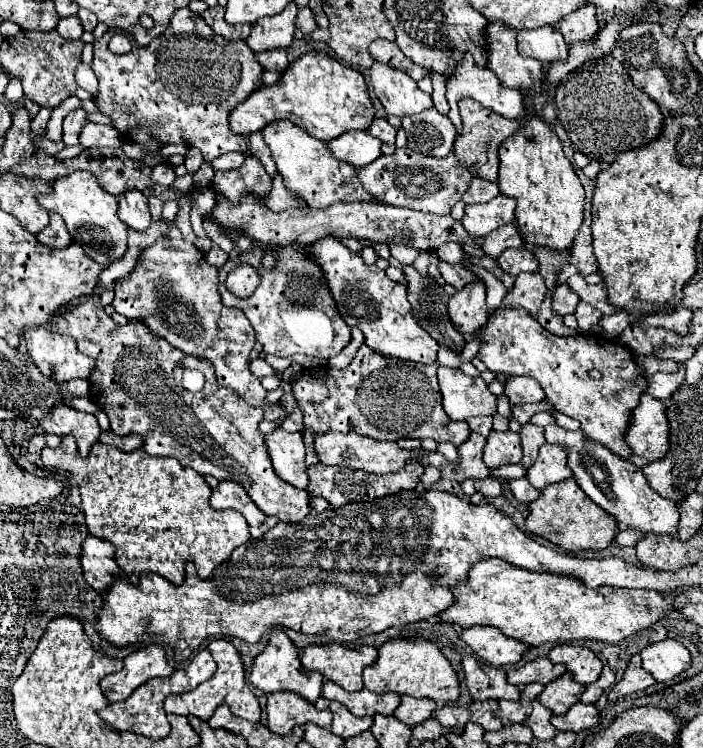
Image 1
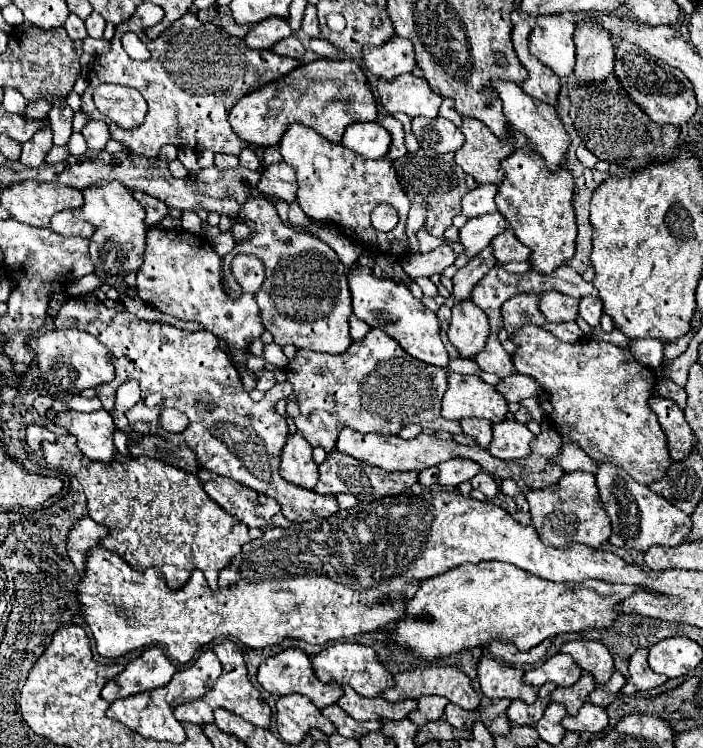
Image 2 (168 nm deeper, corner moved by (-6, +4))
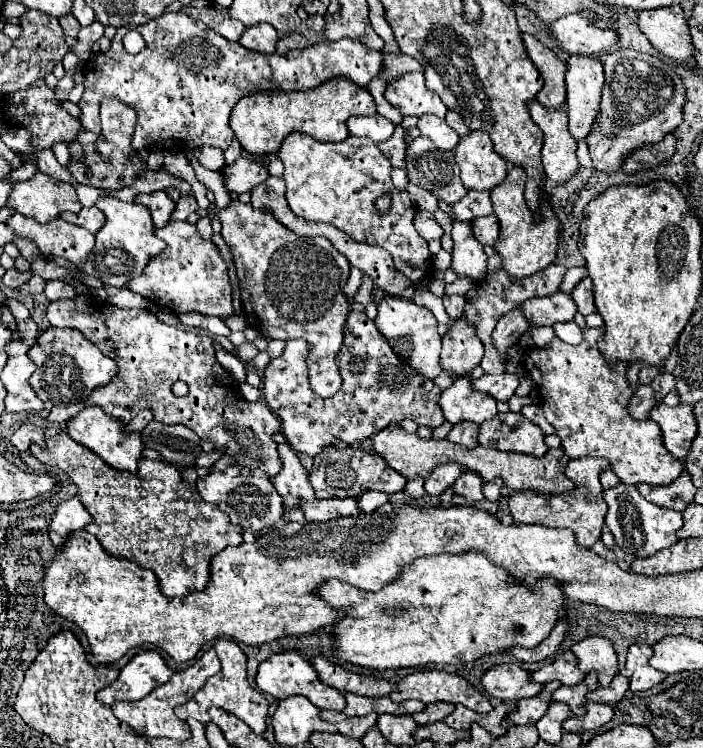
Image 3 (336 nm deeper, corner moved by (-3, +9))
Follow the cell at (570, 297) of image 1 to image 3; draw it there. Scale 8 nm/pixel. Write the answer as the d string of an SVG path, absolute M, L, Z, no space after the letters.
M554 293L552 297L536 297L536 301L524 301L522 315L530 325L552 327L558 321L572 321L576 305L568 293Z

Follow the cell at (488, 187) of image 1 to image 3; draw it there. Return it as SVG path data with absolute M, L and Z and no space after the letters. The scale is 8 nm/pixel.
M468 191L460 201L450 205L454 221L472 221L476 217L484 217L492 213L490 193L484 191Z

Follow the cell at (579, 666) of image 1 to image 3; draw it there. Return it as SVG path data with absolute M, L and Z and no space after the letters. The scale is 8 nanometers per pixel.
M586 637L584 641L572 647L572 653L578 657L578 667L584 673L596 671L600 685L608 687L612 677L618 673L618 657L610 639L604 637Z

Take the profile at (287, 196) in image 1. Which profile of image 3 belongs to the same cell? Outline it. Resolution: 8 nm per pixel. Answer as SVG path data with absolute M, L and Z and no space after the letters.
M244 155L238 157L232 165L224 165L220 173L224 177L226 189L234 193L248 193L252 187L264 181L264 177L268 177L268 169L260 165L260 161L244 157Z

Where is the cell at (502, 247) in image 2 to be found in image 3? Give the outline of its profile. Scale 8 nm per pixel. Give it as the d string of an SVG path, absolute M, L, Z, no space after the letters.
M496 215L478 217L478 219L472 221L470 225L472 225L472 235L474 235L482 245L494 245L496 237L500 235L500 225L498 225L498 221L496 221Z

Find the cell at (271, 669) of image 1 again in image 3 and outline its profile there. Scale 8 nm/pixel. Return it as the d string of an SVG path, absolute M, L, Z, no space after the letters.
M284 651L284 653L276 653L272 655L268 661L264 661L258 667L258 675L256 675L256 687L262 693L272 693L274 699L286 699L290 695L302 695L306 699L310 699L318 709L330 709L330 711L342 711L346 707L346 699L344 693L340 693L338 689L332 689L328 685L324 685L314 667L298 653L298 651Z

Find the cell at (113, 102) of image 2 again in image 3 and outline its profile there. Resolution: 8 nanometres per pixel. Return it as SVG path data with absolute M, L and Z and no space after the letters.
M108 97L108 99L104 99L104 105L100 107L100 115L102 115L100 139L96 143L84 145L84 151L86 151L84 161L82 163L72 161L68 171L80 185L116 191L116 189L122 189L124 185L134 183L138 177L138 171L144 165L144 161L138 159L138 153L130 149L130 137L132 137L134 125L136 125L136 113L132 113L132 109L126 109L126 105L122 101Z

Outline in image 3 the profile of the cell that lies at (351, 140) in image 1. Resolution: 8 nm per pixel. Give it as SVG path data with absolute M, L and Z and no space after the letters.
M372 115L372 117L350 117L348 121L350 135L358 137L370 137L374 143L380 143L394 133L394 123L382 115Z

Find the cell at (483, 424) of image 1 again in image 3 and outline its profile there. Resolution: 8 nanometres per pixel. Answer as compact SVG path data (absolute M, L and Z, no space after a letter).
M462 421L460 425L452 427L452 431L446 435L446 439L452 441L452 443L458 443L458 445L464 445L464 447L472 449L472 447L478 445L478 441L476 441L478 429L480 429L480 425L472 425L470 421Z

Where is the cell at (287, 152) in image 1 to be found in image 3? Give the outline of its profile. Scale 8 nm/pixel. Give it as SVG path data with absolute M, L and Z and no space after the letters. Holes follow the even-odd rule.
M290 133L278 157L284 163L286 199L294 215L314 223L332 223L358 243L378 245L386 249L400 273L404 273L414 285L430 277L432 253L428 243L414 229L414 205L408 191L400 191L392 185L392 165L380 153L376 143L366 137L348 137L342 143L316 141L304 133ZM390 193L392 209L380 213L376 199Z

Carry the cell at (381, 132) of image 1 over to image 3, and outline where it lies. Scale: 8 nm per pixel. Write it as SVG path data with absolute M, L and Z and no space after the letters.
M396 125L396 131L392 133L392 137L388 141L378 143L378 149L390 159L392 167L404 169L404 157L406 157L406 145L402 139L402 127Z

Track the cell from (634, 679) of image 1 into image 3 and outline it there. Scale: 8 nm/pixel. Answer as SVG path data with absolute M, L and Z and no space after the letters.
M632 645L626 657L626 669L630 671L630 691L646 691L666 679L662 671L650 667L652 647L648 645Z

